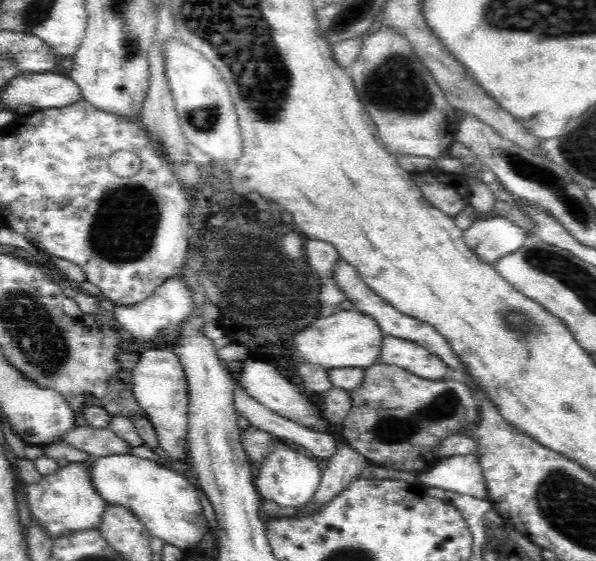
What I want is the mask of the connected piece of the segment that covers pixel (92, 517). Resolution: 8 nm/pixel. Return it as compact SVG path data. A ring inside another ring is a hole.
M90 456L87 461L69 464L60 468L57 473L43 476L40 482L25 484L23 487L22 494L28 503L31 519L45 527L52 540L72 534L72 531L99 527L108 502L93 486L94 461L96 458Z

